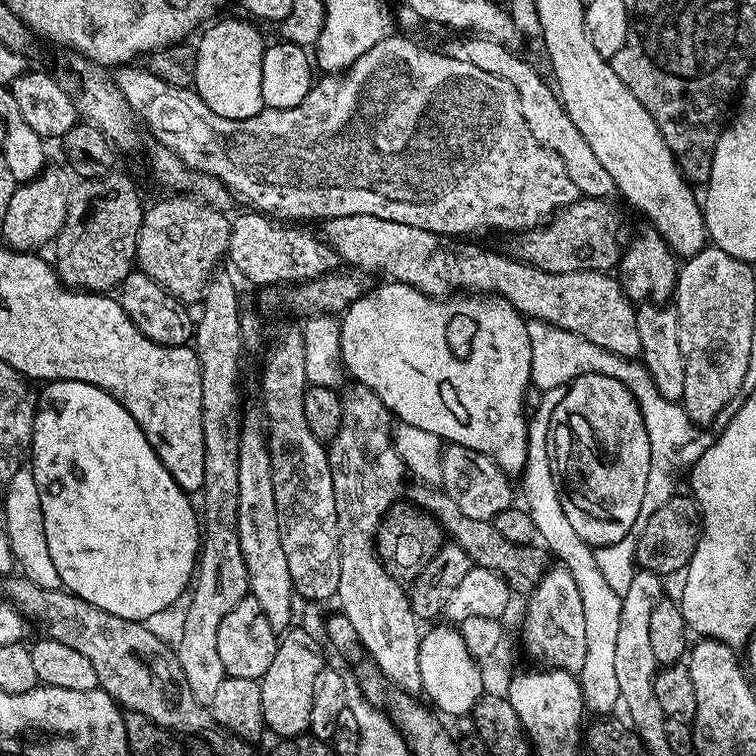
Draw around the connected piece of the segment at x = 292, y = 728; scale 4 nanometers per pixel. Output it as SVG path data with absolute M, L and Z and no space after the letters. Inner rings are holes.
M292 626L279 637L274 659L266 669L266 674L259 680L262 690L262 714L264 715L264 726L269 733L273 732L276 738L291 738L303 736L308 732L310 726L310 705L314 699L314 682L318 674L326 667L324 660L325 645L316 641L317 637L303 626Z

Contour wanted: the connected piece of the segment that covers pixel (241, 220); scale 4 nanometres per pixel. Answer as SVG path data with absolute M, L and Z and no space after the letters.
M255 210L244 211L248 212L231 221L227 259L232 260L231 267L237 273L240 271L255 286L299 284L302 280L313 280L341 267L342 261L328 241L317 233L316 237L314 233L307 232L304 229L307 227L293 226Z

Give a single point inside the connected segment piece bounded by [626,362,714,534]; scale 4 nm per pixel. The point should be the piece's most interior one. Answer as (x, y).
(675, 442)

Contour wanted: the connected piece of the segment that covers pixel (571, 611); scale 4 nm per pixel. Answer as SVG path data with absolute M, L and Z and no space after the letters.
M553 565L543 574L526 603L522 642L527 654L541 667L578 674L586 662L586 624L573 575L563 565Z

